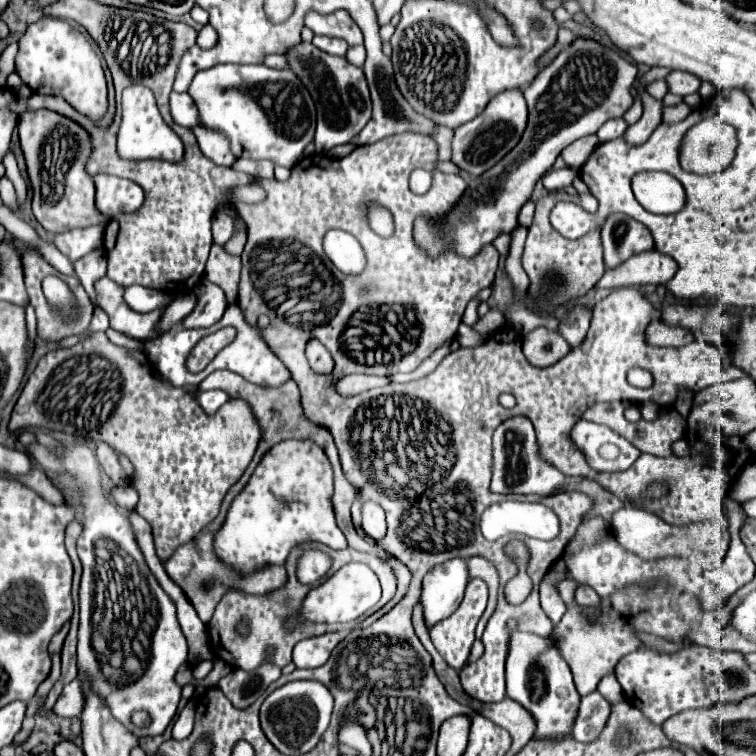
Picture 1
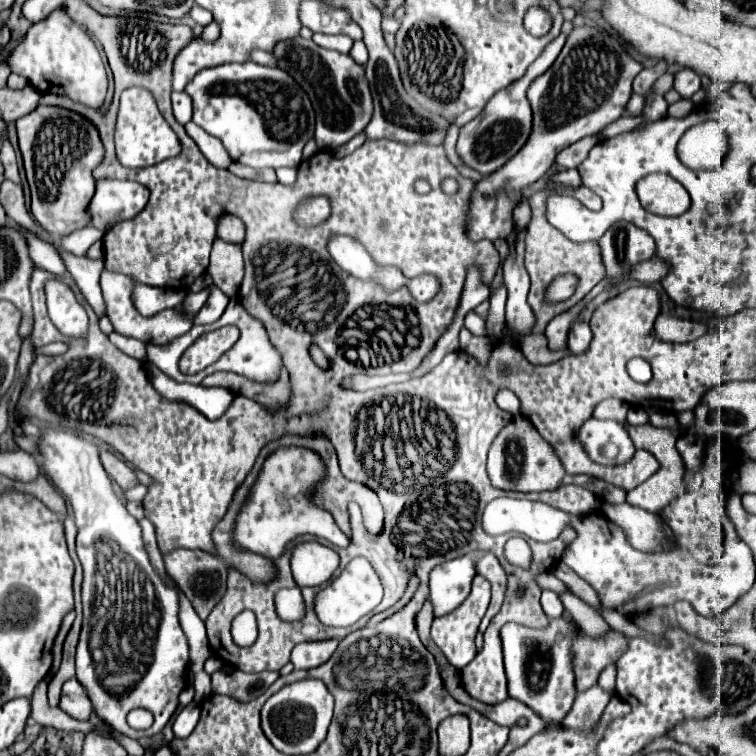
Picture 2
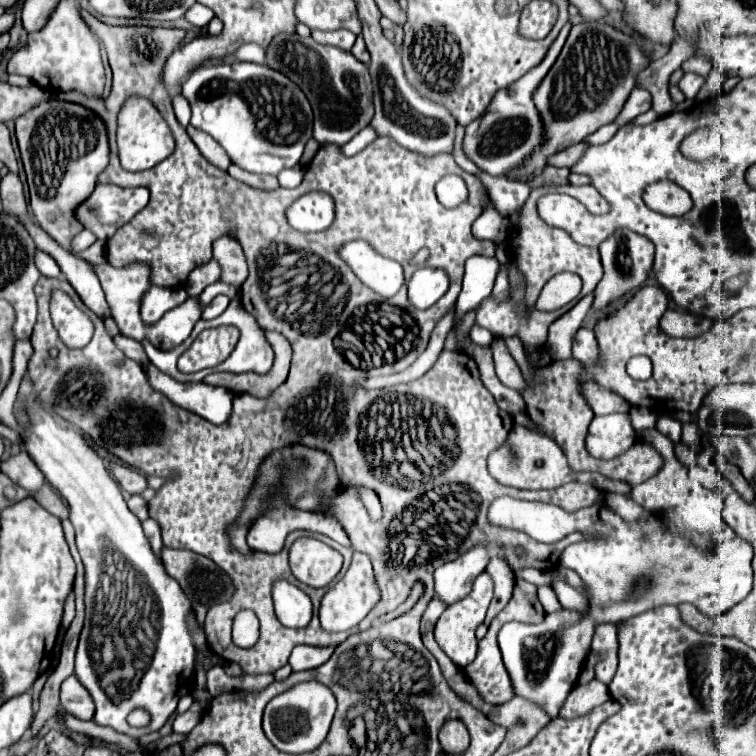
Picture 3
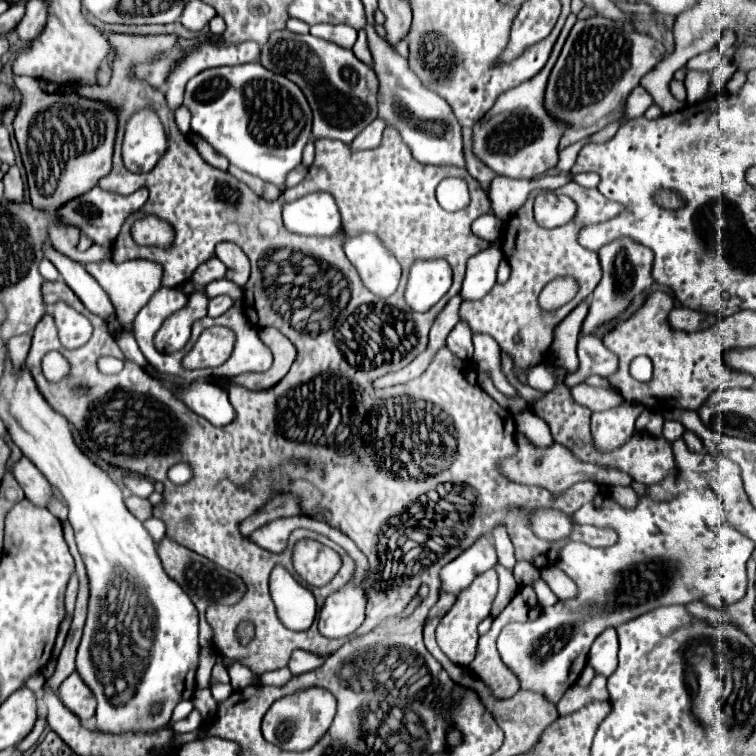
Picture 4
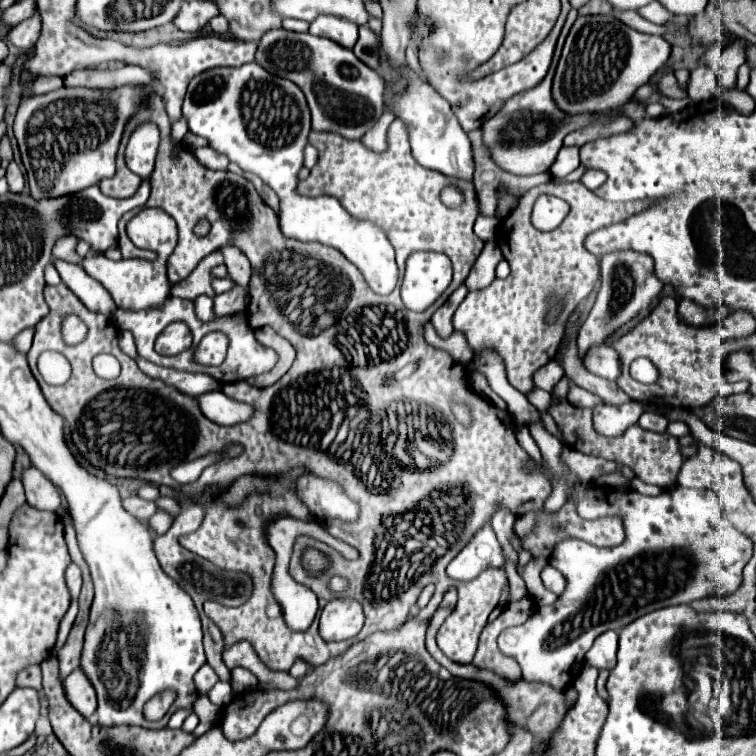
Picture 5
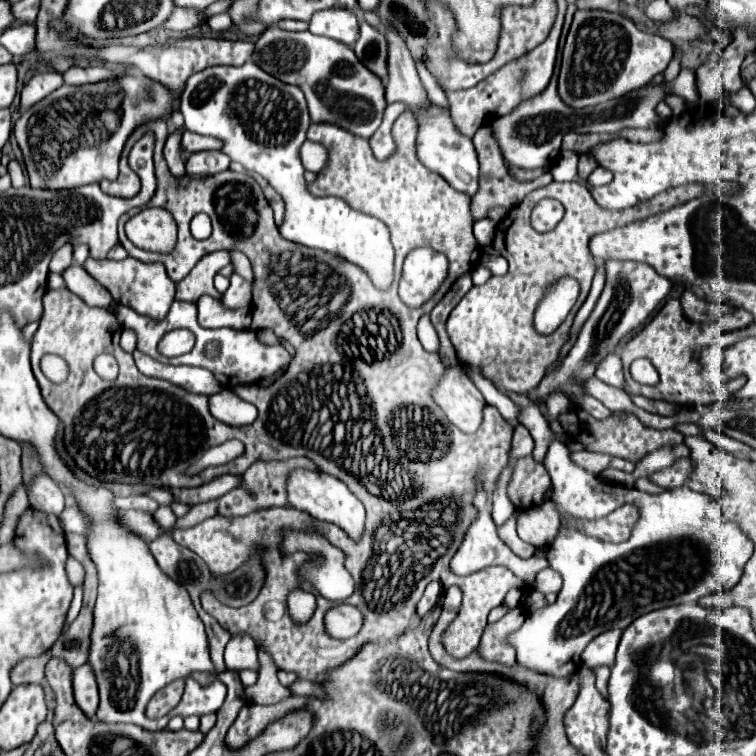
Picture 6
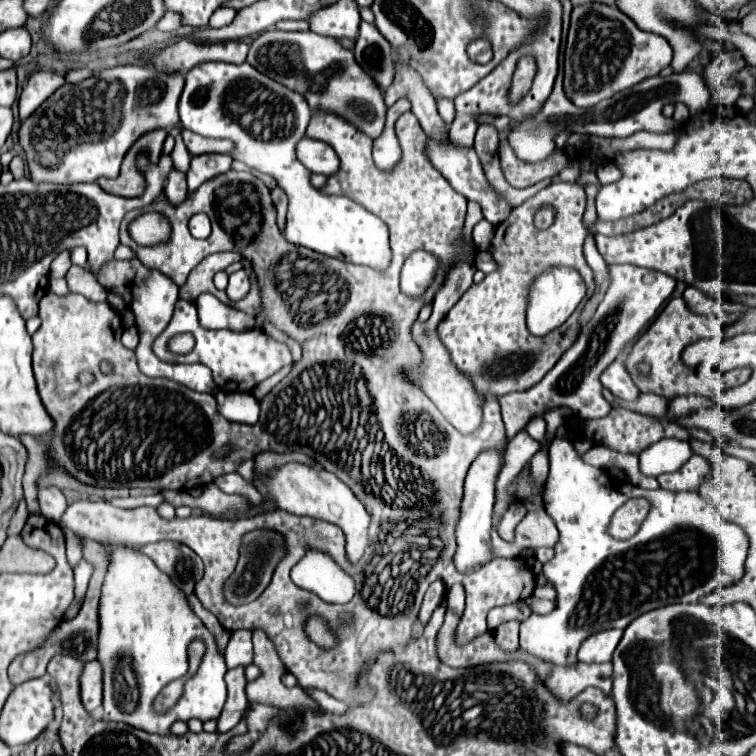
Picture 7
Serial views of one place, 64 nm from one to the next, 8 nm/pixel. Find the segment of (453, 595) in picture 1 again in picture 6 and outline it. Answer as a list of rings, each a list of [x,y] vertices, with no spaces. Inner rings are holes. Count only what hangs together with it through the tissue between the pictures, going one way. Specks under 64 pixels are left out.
[[[478,492],[474,504],[476,504],[476,508],[478,508],[478,518],[476,518],[476,522],[468,528],[468,532],[466,532],[466,536],[464,536],[464,540],[462,540],[462,544],[460,544],[460,548],[458,548],[458,552],[454,554],[454,558],[452,558],[452,562],[450,562],[450,570],[452,570],[456,576],[470,576],[470,574],[474,574],[474,572],[478,572],[478,570],[482,570],[482,568],[486,568],[486,566],[502,564],[502,566],[510,568],[520,580],[524,580],[526,586],[532,588],[536,574],[538,574],[540,570],[548,568],[546,558],[544,558],[544,556],[532,556],[530,560],[518,558],[518,556],[500,540],[500,536],[498,536],[498,532],[496,532],[496,526],[494,526],[492,516],[490,516],[490,510],[492,510],[492,500],[490,500],[490,496],[484,494],[484,492]]]

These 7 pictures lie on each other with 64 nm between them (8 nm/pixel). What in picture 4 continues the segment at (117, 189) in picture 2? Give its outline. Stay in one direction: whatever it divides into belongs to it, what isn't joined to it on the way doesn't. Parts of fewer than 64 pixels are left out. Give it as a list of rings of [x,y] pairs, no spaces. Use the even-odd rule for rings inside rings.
[[[92,188],[84,196],[80,196],[80,198],[68,202],[66,206],[62,206],[58,210],[58,218],[62,222],[78,226],[82,230],[82,234],[88,234],[88,238],[92,238],[96,244],[110,246],[116,240],[124,220],[132,212],[138,212],[146,204],[146,200],[148,200],[148,188],[140,188],[140,190],[136,190],[132,194],[126,194],[126,196],[116,194],[116,192],[104,192],[102,188]]]

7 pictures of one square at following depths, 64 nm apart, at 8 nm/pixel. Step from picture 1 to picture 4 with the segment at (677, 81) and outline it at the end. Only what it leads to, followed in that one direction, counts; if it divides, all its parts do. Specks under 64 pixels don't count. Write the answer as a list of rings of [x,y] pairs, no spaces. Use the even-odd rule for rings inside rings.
[[[688,72],[684,78],[684,86],[688,92],[688,104],[702,100],[710,88],[710,74],[708,72]]]

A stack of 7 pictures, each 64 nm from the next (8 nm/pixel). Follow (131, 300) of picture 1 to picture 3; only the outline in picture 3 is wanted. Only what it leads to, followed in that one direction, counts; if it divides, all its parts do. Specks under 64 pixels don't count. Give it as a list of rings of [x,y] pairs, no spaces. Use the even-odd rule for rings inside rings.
[[[152,286],[144,292],[142,300],[140,300],[140,314],[142,320],[152,324],[156,320],[160,320],[160,316],[164,312],[168,312],[174,306],[180,306],[184,300],[188,298],[184,288],[160,288],[160,286]]]

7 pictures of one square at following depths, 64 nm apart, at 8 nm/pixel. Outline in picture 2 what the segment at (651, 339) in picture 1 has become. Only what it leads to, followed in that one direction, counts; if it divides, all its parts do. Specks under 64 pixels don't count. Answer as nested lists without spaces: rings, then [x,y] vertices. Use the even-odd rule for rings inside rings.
[[[660,314],[654,322],[654,336],[664,342],[674,342],[674,344],[684,344],[700,338],[700,334],[706,332],[706,326],[700,326],[698,332],[694,328],[694,322],[674,318],[668,314]]]

